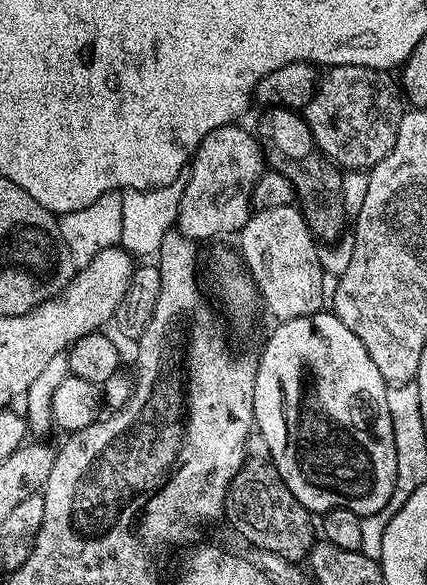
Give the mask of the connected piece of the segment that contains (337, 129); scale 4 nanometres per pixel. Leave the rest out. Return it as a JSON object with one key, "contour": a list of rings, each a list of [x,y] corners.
{"contour":[[[339,64],[332,65],[326,72],[324,77],[320,77],[315,94],[304,105],[304,120],[310,126],[318,149],[337,166],[345,170],[370,170],[383,160],[396,141],[405,111],[402,89],[396,77],[386,69]]]}

